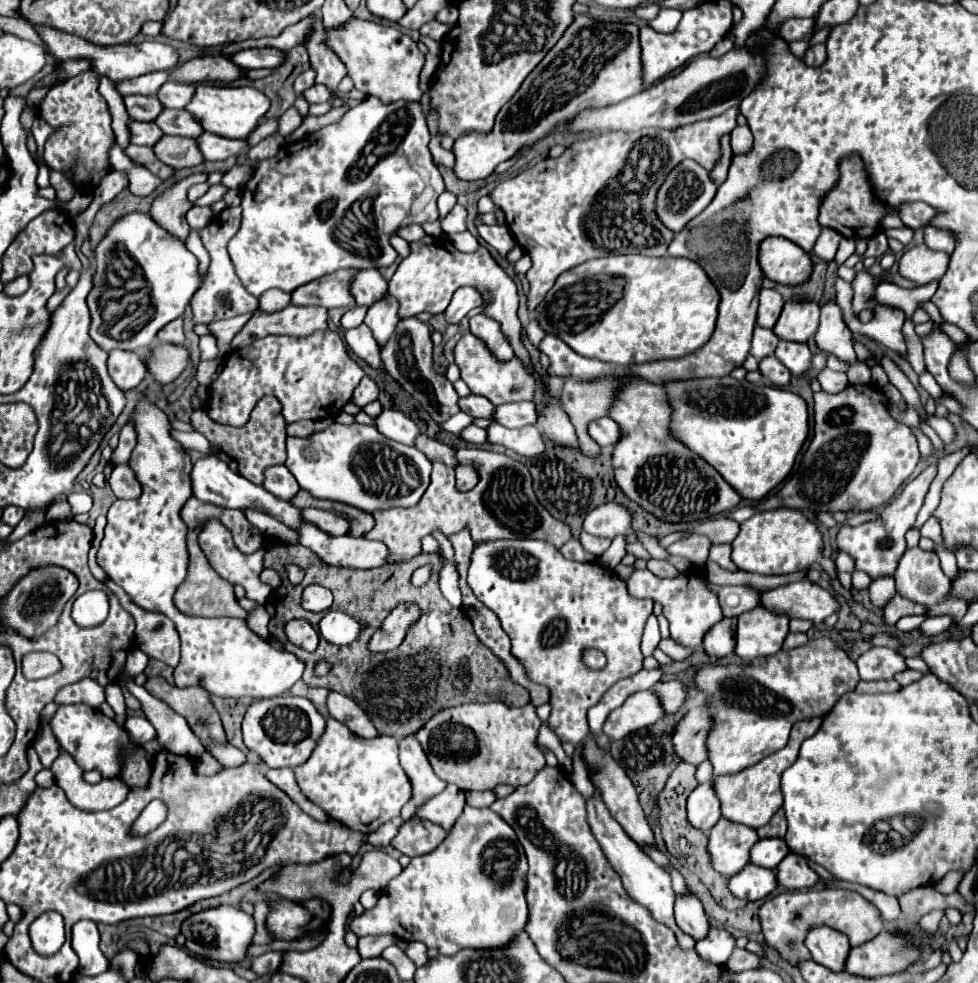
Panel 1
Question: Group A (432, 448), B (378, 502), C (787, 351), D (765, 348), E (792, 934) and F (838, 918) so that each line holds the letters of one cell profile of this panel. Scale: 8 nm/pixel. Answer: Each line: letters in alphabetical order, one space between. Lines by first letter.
A
B
C
D
E F

